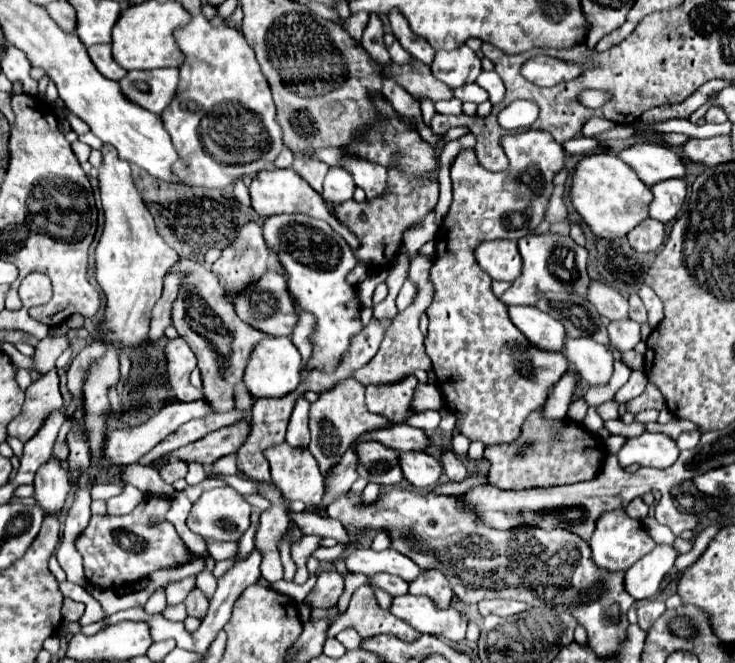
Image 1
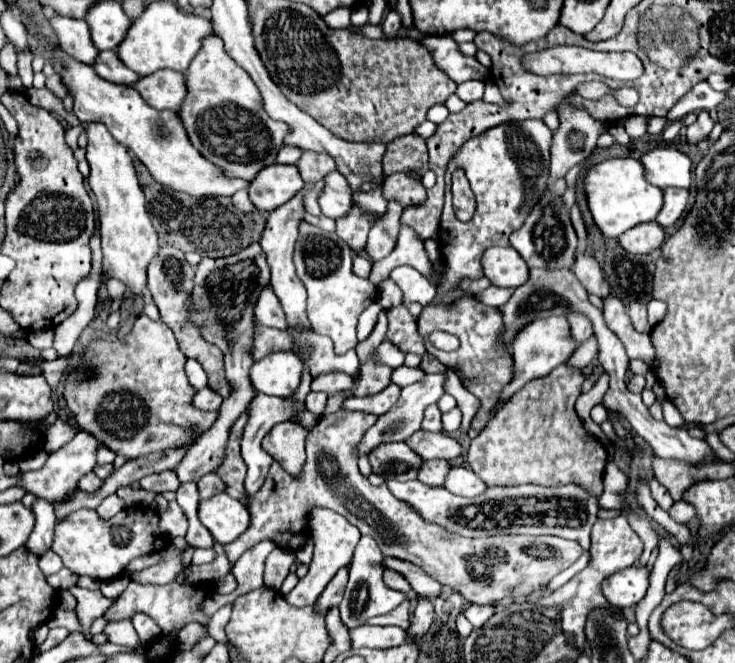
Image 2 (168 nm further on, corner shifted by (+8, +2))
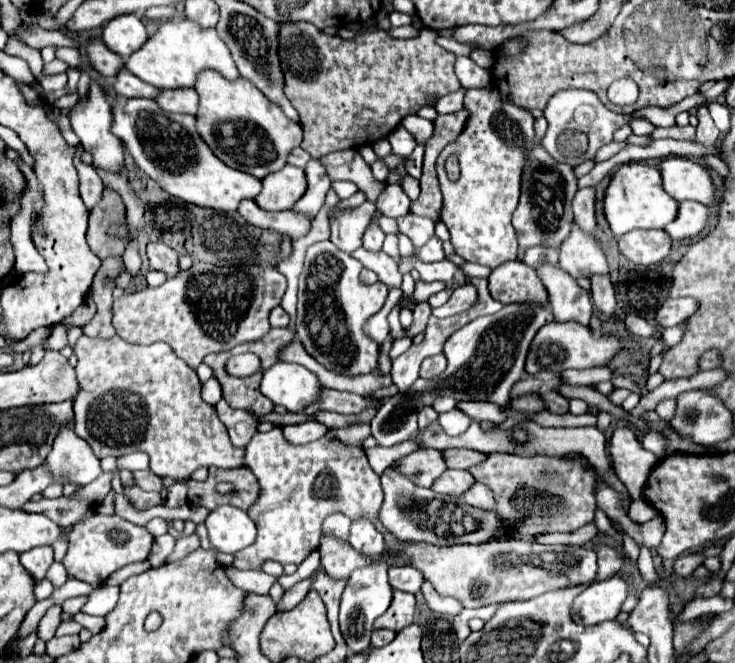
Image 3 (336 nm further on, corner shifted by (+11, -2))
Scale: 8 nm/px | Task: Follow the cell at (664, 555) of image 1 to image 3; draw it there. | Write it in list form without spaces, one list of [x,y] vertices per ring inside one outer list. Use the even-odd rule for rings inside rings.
[[[612,577],[584,589],[572,607],[574,619],[582,625],[602,623],[604,619],[616,619],[622,611],[622,603],[628,597],[628,583],[620,577]]]

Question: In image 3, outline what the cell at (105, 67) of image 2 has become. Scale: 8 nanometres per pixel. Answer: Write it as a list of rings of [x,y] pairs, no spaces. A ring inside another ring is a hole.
[[[124,67],[120,69],[120,75],[116,75],[112,87],[114,87],[114,91],[116,91],[118,95],[122,95],[122,97],[148,97],[148,99],[152,99],[152,97],[156,97],[156,93],[158,93],[156,87],[140,81],[138,77],[134,77],[134,75],[132,75],[128,69],[124,69]]]

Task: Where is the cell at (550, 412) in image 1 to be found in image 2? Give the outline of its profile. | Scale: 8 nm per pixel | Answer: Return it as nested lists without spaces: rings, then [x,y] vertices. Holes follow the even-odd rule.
[[[591,335],[585,343],[581,343],[575,351],[575,355],[567,361],[569,367],[575,367],[575,369],[583,369],[591,363],[591,359],[597,355],[597,339],[595,335]]]

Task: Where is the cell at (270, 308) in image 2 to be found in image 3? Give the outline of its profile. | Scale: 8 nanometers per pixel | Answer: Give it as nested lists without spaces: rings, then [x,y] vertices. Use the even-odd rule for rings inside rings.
[[[274,307],[270,311],[270,325],[272,327],[286,327],[288,325],[288,313],[282,309],[282,307]]]

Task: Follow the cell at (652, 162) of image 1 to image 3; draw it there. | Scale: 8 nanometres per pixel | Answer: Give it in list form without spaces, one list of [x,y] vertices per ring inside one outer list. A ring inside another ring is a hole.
[[[666,157],[660,163],[660,173],[662,173],[662,187],[676,201],[692,199],[704,205],[716,201],[718,191],[712,185],[708,171],[700,167],[700,163],[686,157]]]

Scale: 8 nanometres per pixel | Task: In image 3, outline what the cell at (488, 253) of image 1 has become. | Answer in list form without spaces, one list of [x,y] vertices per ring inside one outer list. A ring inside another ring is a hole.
[[[508,261],[496,267],[488,277],[488,289],[490,295],[504,305],[516,301],[548,305],[548,293],[540,277],[532,267],[520,261]]]

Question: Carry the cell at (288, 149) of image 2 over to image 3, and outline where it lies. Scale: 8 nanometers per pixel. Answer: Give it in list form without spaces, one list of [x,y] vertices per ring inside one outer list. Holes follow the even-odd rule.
[[[296,147],[296,149],[292,151],[292,155],[288,155],[288,163],[290,163],[290,165],[296,165],[296,167],[300,167],[300,169],[304,169],[310,159],[312,159],[310,153],[306,153],[302,147]]]

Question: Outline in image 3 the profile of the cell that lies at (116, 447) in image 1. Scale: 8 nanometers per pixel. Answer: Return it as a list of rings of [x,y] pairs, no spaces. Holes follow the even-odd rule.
[[[208,379],[204,385],[202,385],[202,399],[208,403],[208,405],[216,405],[220,399],[222,399],[222,389],[220,389],[220,383],[216,379]]]

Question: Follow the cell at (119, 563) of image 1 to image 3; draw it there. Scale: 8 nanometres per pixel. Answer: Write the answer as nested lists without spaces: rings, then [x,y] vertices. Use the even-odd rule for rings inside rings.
[[[90,515],[84,521],[78,521],[72,525],[68,533],[68,551],[62,559],[62,565],[66,567],[68,575],[86,581],[90,585],[96,585],[100,581],[106,581],[116,569],[144,561],[150,555],[154,537],[148,533],[146,527],[138,527],[118,515]]]

